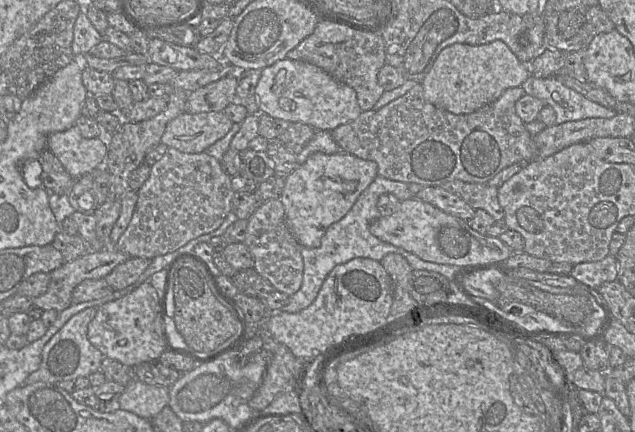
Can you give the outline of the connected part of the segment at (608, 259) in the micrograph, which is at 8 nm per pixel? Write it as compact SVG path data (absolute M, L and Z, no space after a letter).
M608 255L596 262L583 262L574 265L570 276L590 288L597 289L605 282L618 279L618 262L616 256Z

